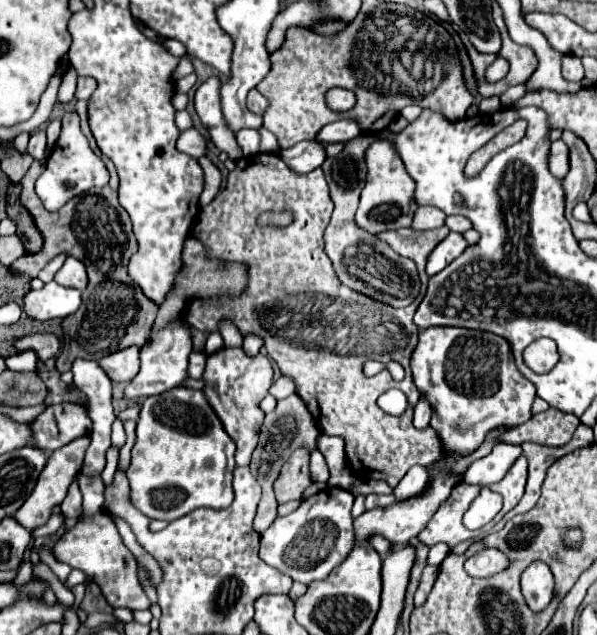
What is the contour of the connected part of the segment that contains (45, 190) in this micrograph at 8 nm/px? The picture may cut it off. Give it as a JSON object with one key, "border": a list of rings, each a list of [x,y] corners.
{"border":[[[66,113],[62,117],[62,133],[56,141],[54,151],[46,159],[46,169],[36,181],[36,195],[40,197],[46,211],[58,211],[66,205],[72,197],[88,191],[90,187],[104,187],[108,185],[108,169],[102,159],[90,149],[88,139],[80,129],[80,117],[76,113]]]}

